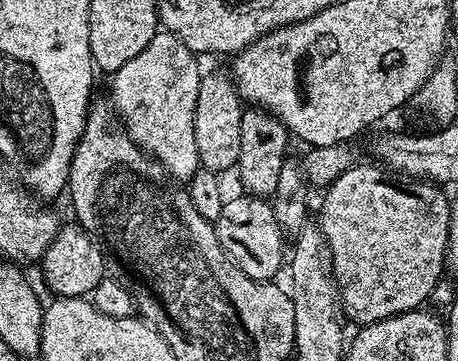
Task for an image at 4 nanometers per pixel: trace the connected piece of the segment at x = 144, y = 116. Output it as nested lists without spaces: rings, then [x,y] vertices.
[[[160,31],[153,35],[153,39],[149,39],[149,47],[145,47],[141,55],[129,59],[129,63],[125,63],[125,67],[118,69],[110,78],[109,101],[122,128],[131,136],[132,141],[137,142],[144,151],[161,162],[172,178],[180,183],[190,182],[201,167],[197,155],[197,135],[193,135],[193,119],[197,111],[197,91],[201,76],[199,61],[200,58],[191,53],[177,35]]]

